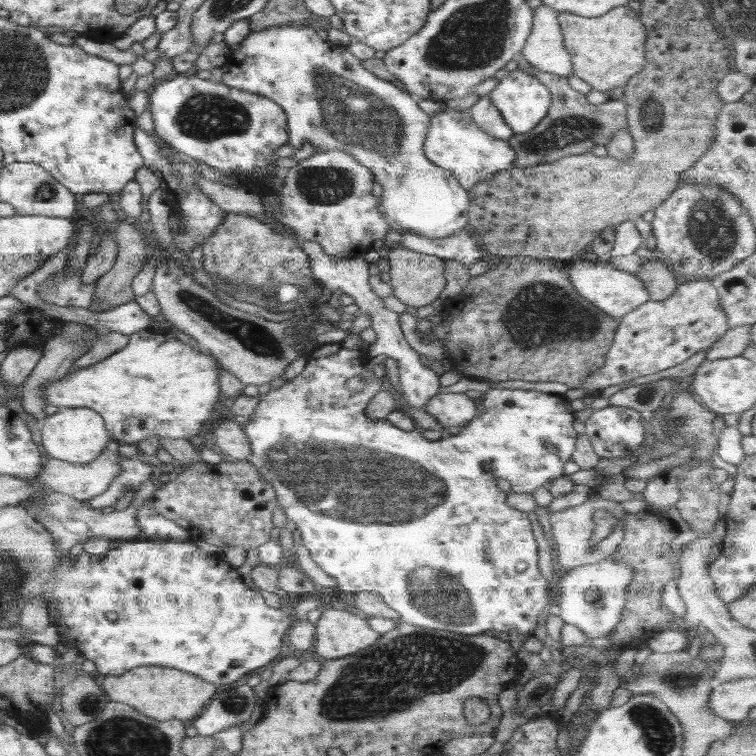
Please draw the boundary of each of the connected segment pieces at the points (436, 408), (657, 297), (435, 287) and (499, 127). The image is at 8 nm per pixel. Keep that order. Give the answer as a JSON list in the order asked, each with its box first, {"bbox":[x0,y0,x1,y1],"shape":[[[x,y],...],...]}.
[{"bbox":[424,393,479,427],"shape":[[[465,393],[436,394],[424,410],[444,427],[464,427],[479,415],[476,402]]]},{"bbox":[635,258,679,302],"shape":[[[658,258],[644,260],[644,266],[635,273],[650,293],[650,301],[662,302],[676,292],[679,283],[676,277]]]},{"bbox":[384,247,446,306],"shape":[[[406,247],[388,248],[384,255],[390,265],[390,281],[393,295],[407,306],[426,306],[439,297],[446,286],[444,261],[434,255],[419,253]]]},{"bbox":[468,96,515,141],"shape":[[[480,96],[480,100],[468,110],[473,122],[490,137],[508,141],[515,133],[505,124],[498,110],[492,106],[487,96]]]}]

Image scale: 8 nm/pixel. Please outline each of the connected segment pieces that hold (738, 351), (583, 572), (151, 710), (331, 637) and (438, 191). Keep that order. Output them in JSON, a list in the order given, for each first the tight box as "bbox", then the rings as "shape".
[{"bbox":[705,324,752,360],"shape":[[[740,324],[730,328],[712,344],[708,349],[705,360],[724,360],[724,358],[734,358],[742,355],[744,350],[750,345],[750,332],[752,324]]]},{"bbox":[556,558,634,645],"shape":[[[608,558],[564,572],[566,575],[558,582],[561,599],[556,614],[564,623],[580,629],[592,645],[606,645],[612,630],[620,623],[627,602],[626,590],[634,576],[632,565]]]},{"bbox":[98,665,218,721],"shape":[[[166,665],[139,666],[121,675],[98,678],[101,688],[112,701],[123,703],[156,721],[184,721],[199,718],[209,702],[218,694],[218,685]]]},{"bbox":[316,611,380,660],"shape":[[[324,611],[316,625],[316,654],[327,660],[349,656],[380,639],[366,618],[355,611]]]},{"bbox":[222,24,469,239],"shape":[[[284,24],[250,32],[240,43],[240,48],[234,51],[234,56],[238,62],[228,64],[222,83],[276,102],[286,113],[287,144],[292,145],[294,150],[311,144],[317,153],[340,149],[354,156],[382,185],[381,204],[388,218],[402,226],[403,231],[436,239],[448,238],[468,228],[469,191],[464,190],[448,170],[440,169],[424,157],[424,142],[431,118],[419,108],[412,94],[366,70],[348,47],[322,40],[312,27]]]}]

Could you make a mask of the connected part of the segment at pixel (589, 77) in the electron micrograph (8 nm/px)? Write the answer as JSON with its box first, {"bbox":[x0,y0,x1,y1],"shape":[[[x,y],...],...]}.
{"bbox":[558,5,647,93],"shape":[[[627,5],[616,6],[597,17],[586,18],[574,13],[558,13],[565,49],[572,59],[574,74],[602,93],[624,87],[628,79],[647,64],[644,54],[646,28],[640,14]]]}

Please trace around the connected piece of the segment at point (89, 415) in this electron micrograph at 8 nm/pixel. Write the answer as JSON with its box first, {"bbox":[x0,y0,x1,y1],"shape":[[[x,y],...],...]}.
{"bbox":[40,407,112,464],"shape":[[[68,407],[46,416],[40,424],[41,443],[50,457],[70,464],[88,464],[96,460],[112,440],[103,418],[95,410]]]}

